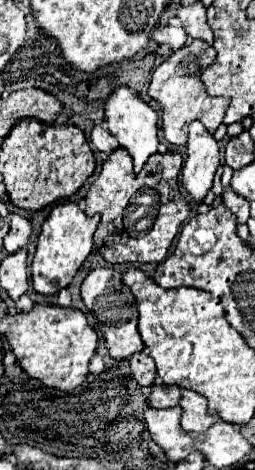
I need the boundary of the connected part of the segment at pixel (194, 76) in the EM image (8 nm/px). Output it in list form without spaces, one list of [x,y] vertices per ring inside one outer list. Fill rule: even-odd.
[[[193,39],[191,43],[185,43],[181,49],[171,53],[155,71],[153,79],[149,83],[149,97],[153,97],[161,105],[161,127],[163,135],[173,145],[185,145],[187,143],[187,127],[191,121],[199,119],[211,133],[219,127],[223,121],[225,109],[229,107],[229,99],[225,97],[211,97],[205,91],[205,85],[201,83],[201,71],[213,63],[215,51],[209,43],[201,39]]]

